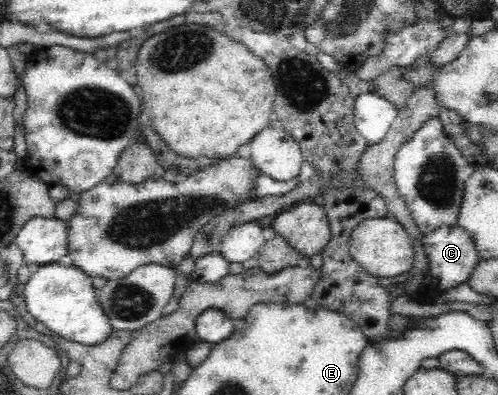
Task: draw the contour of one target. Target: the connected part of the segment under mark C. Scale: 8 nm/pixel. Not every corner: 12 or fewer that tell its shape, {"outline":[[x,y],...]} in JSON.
{"outline":[[460,225],[422,234],[432,286],[467,283],[481,262]]}

